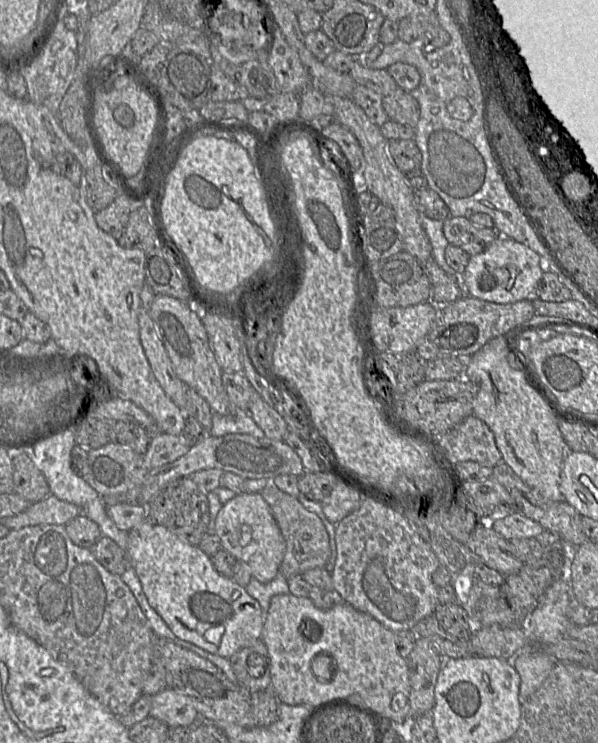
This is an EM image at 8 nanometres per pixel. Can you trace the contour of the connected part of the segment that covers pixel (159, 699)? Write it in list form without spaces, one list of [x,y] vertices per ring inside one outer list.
[[[165,688],[152,697],[150,715],[168,727],[190,727],[197,717],[192,699],[173,689]]]

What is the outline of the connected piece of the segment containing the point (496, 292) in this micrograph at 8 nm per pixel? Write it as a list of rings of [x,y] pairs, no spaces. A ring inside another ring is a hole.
[[[499,234],[485,251],[469,258],[463,272],[464,295],[497,304],[513,304],[532,299],[543,273],[539,254],[526,245]]]

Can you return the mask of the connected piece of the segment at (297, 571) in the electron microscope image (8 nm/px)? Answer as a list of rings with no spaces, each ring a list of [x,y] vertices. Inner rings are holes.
[[[272,482],[266,485],[260,494],[269,505],[286,542],[280,573],[288,579],[302,575],[310,569],[324,568],[330,557],[330,543],[329,535],[320,518],[315,513],[306,510],[297,498],[281,491]]]

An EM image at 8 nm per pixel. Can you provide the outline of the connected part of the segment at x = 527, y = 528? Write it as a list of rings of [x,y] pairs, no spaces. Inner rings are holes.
[[[520,512],[497,517],[490,522],[490,526],[506,540],[535,538],[545,532],[539,523],[525,517]]]

